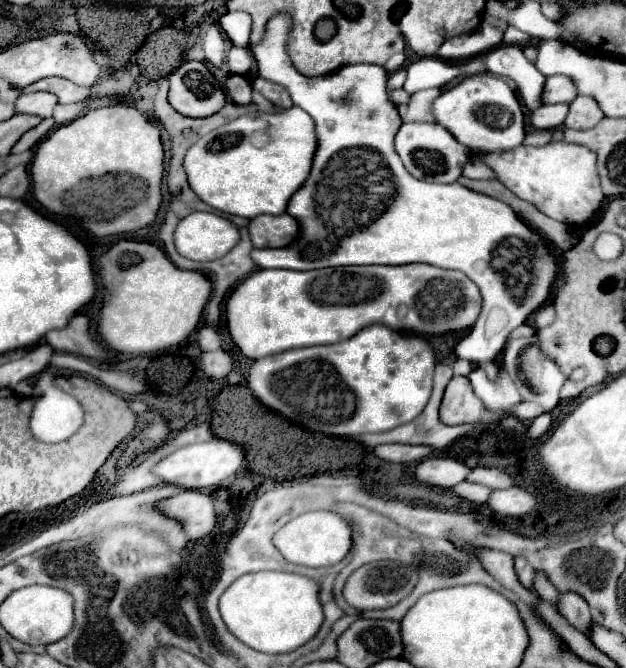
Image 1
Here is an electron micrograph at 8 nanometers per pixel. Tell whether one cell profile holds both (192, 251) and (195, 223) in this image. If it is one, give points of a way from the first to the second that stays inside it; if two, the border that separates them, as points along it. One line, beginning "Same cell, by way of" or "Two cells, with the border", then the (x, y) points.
Same cell, by way of (197, 237)

